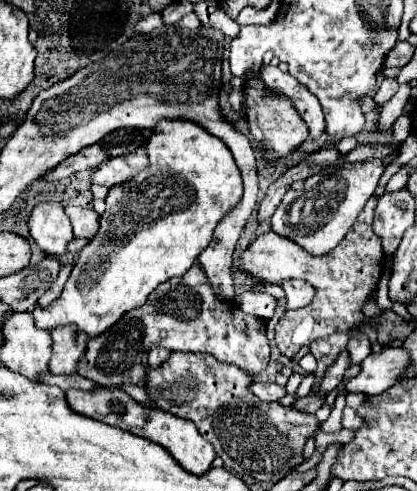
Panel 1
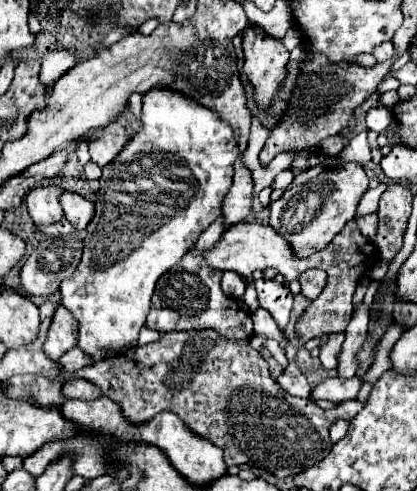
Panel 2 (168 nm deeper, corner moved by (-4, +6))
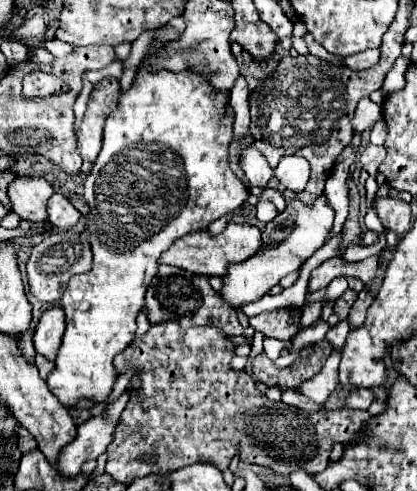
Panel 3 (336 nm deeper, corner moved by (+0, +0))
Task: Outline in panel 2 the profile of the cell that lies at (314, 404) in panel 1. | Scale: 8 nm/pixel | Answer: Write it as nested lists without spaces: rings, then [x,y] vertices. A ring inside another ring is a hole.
[[[326,377],[322,383],[318,383],[312,389],[310,399],[312,401],[326,399],[326,401],[332,401],[332,403],[342,403],[346,399],[356,399],[360,385],[362,385],[362,381],[358,377],[352,377],[352,379]]]

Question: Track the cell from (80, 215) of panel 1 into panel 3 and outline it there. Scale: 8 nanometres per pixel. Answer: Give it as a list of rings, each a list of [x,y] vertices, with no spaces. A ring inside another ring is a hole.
[[[54,193],[48,199],[48,223],[54,227],[72,227],[80,219],[80,211],[62,195]]]

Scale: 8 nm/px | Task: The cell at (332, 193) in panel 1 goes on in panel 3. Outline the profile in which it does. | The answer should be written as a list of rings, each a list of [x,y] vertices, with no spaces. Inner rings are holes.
[[[324,195],[318,197],[312,207],[306,207],[300,201],[298,203],[292,201],[290,207],[284,209],[284,213],[276,215],[270,223],[266,223],[262,231],[262,251],[258,251],[258,255],[252,255],[242,263],[230,265],[230,271],[222,277],[224,285],[218,291],[218,295],[230,307],[242,307],[246,303],[258,301],[274,285],[278,285],[278,281],[284,275],[298,271],[300,265],[324,245],[326,235],[332,229],[332,221],[334,221],[334,211],[328,207]]]

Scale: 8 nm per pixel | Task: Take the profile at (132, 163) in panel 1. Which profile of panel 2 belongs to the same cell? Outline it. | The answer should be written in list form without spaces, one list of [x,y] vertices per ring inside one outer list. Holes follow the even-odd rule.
[[[126,109],[122,113],[122,117],[118,117],[108,127],[92,131],[88,135],[92,161],[98,167],[110,165],[110,161],[114,161],[114,157],[118,157],[118,153],[126,147],[126,141],[130,141],[130,137],[134,137],[134,133],[138,133],[138,129],[140,129],[140,121],[136,121],[136,117]]]

